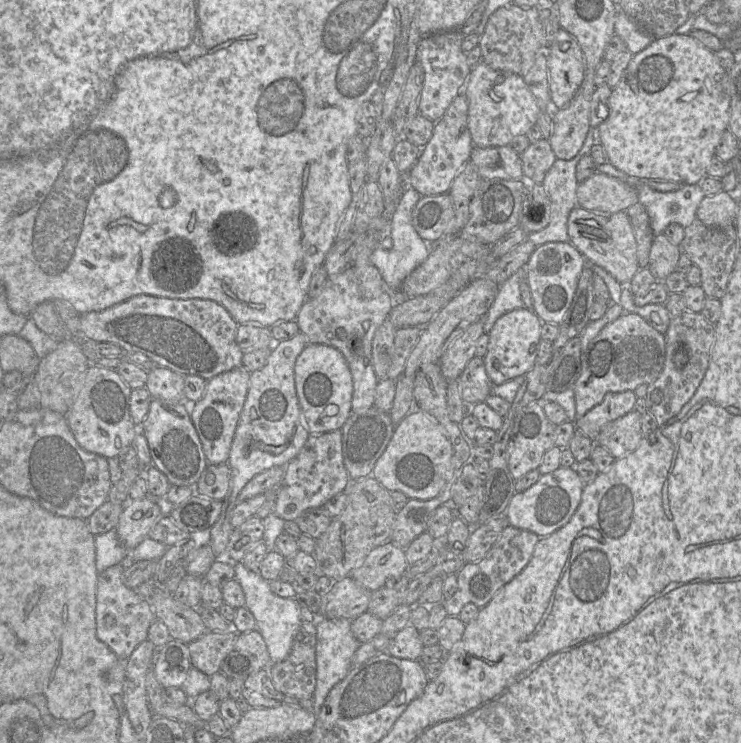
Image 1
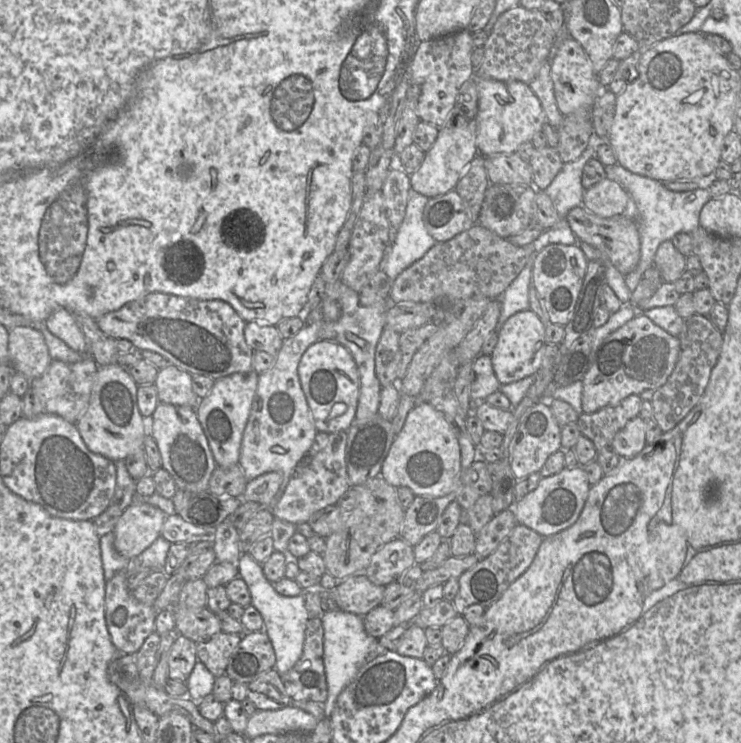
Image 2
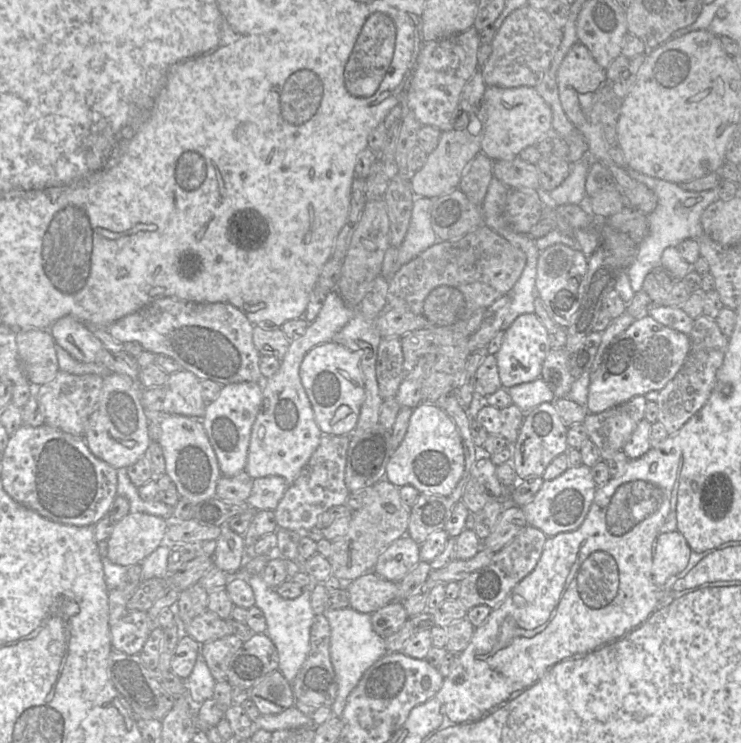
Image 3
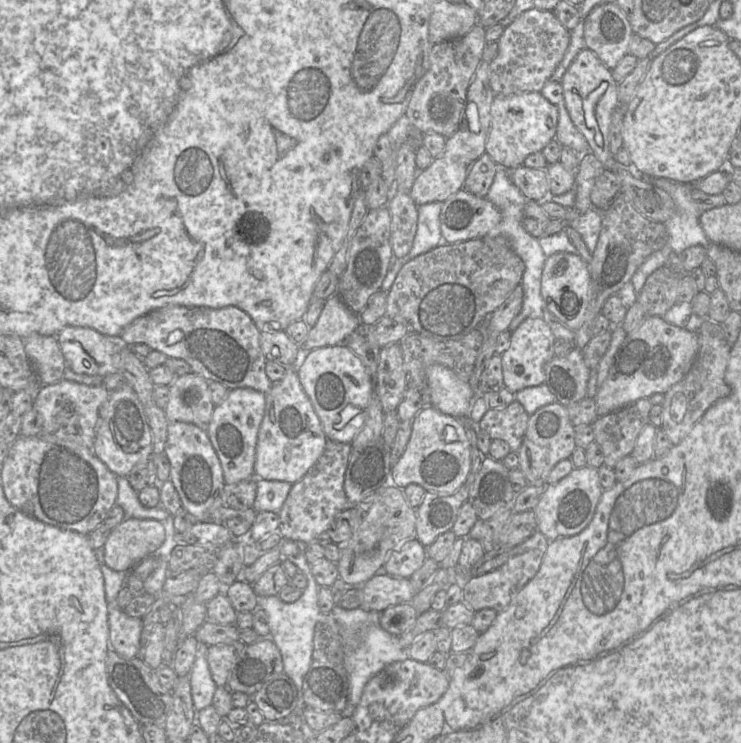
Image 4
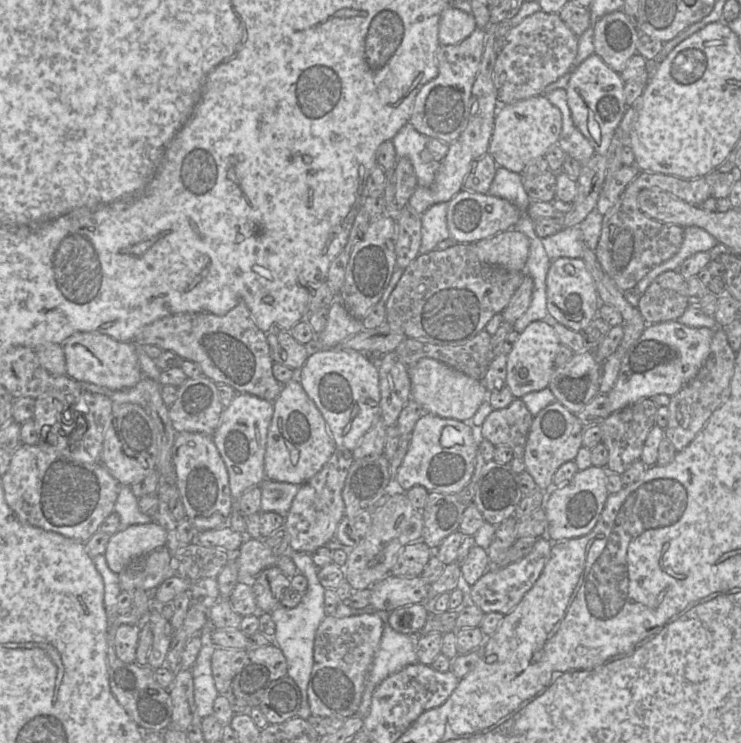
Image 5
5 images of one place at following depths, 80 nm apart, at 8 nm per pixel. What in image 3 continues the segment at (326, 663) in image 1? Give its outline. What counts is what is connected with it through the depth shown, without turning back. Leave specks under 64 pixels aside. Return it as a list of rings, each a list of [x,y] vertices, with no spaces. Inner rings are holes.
[[[350,607],[328,609],[324,612],[330,626],[330,658],[338,683],[338,693],[331,710],[341,718],[348,696],[357,686],[364,673],[386,655],[385,640],[372,628],[371,616]]]

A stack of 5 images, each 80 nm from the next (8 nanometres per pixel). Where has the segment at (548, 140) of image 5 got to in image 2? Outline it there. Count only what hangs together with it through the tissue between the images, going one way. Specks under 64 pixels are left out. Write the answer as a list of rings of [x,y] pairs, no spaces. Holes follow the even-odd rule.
[[[483,77],[476,78],[478,90],[476,146],[479,153],[485,157],[498,153],[514,153],[522,143],[531,142],[534,134],[542,130],[543,125],[547,122],[547,117],[530,86],[517,80],[498,81]]]

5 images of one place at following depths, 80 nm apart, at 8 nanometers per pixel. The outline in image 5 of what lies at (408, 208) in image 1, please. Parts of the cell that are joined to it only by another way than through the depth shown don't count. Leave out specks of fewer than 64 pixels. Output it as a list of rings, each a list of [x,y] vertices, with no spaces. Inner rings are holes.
[[[440,202],[429,207],[421,215],[421,245],[419,254],[434,250],[438,243],[450,237],[447,226],[448,203]]]

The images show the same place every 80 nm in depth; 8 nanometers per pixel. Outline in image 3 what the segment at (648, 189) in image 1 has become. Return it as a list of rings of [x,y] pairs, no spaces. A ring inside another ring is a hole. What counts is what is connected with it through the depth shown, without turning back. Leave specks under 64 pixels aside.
[[[626,167],[626,170],[632,178],[651,189],[657,197],[656,208],[647,215],[648,232],[639,243],[636,256],[626,271],[631,288],[636,293],[642,290],[646,275],[655,267],[661,266],[661,256],[665,248],[669,246],[676,247],[681,241],[687,238],[699,238],[704,234],[700,220],[702,212],[711,203],[720,198],[716,189],[690,191],[682,188],[677,183],[640,173],[630,167]]]

